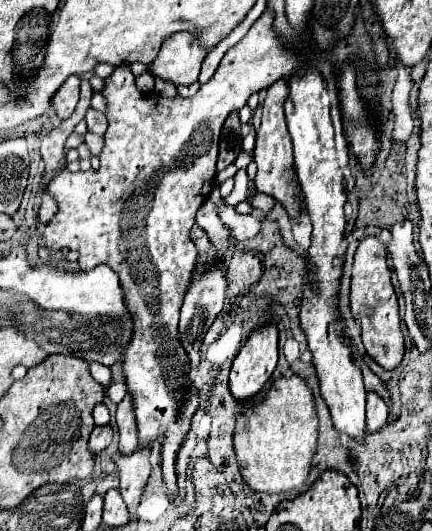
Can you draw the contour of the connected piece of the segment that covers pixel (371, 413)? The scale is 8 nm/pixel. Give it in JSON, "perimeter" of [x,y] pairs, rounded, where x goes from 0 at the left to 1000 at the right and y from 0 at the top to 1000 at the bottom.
{"perimeter":[[[852,738],[847,742],[847,806],[870,814],[894,798],[894,787],[898,787],[894,757],[880,753],[870,738]]]}

